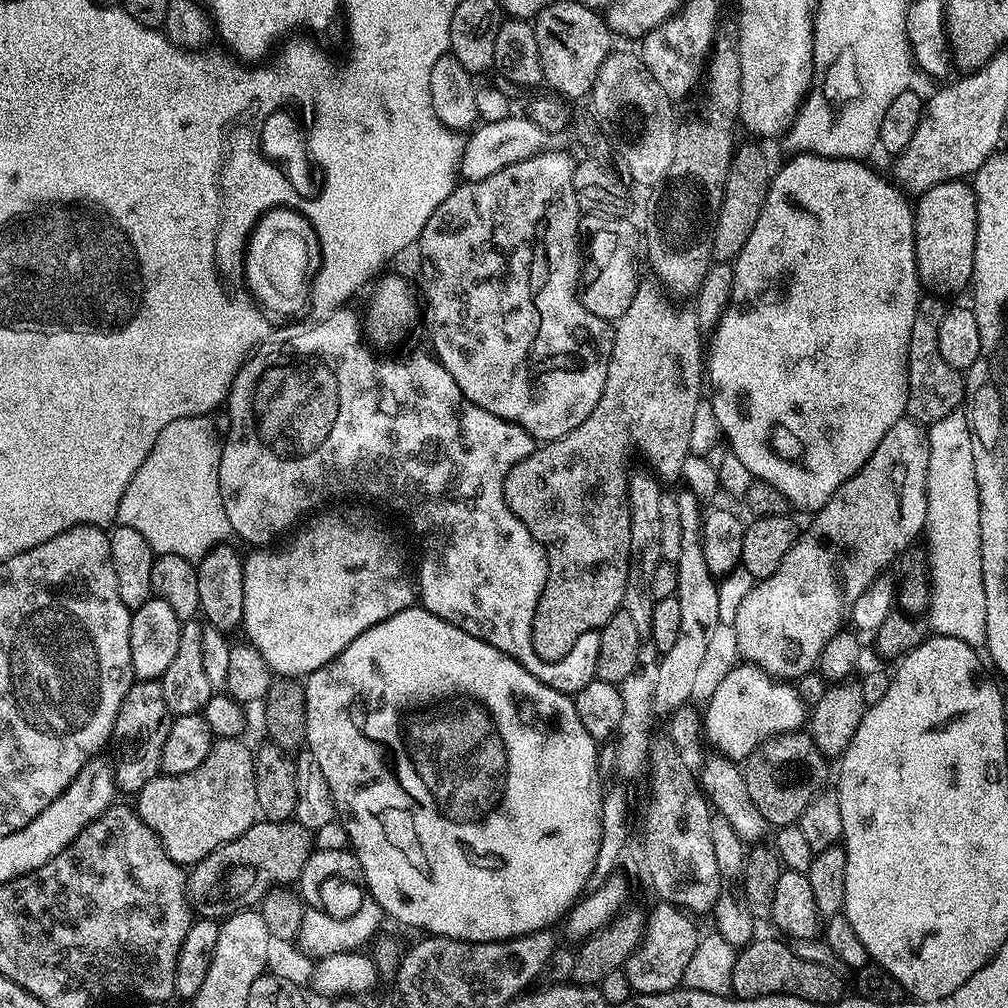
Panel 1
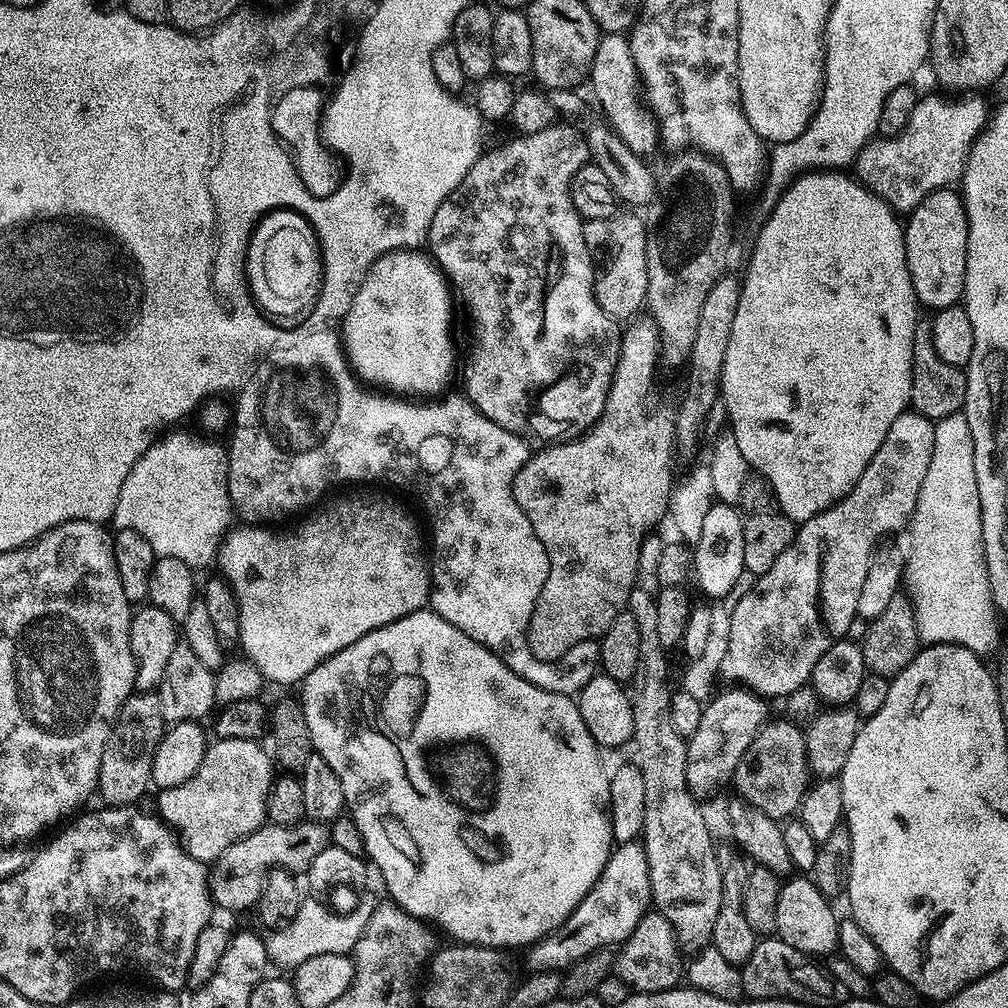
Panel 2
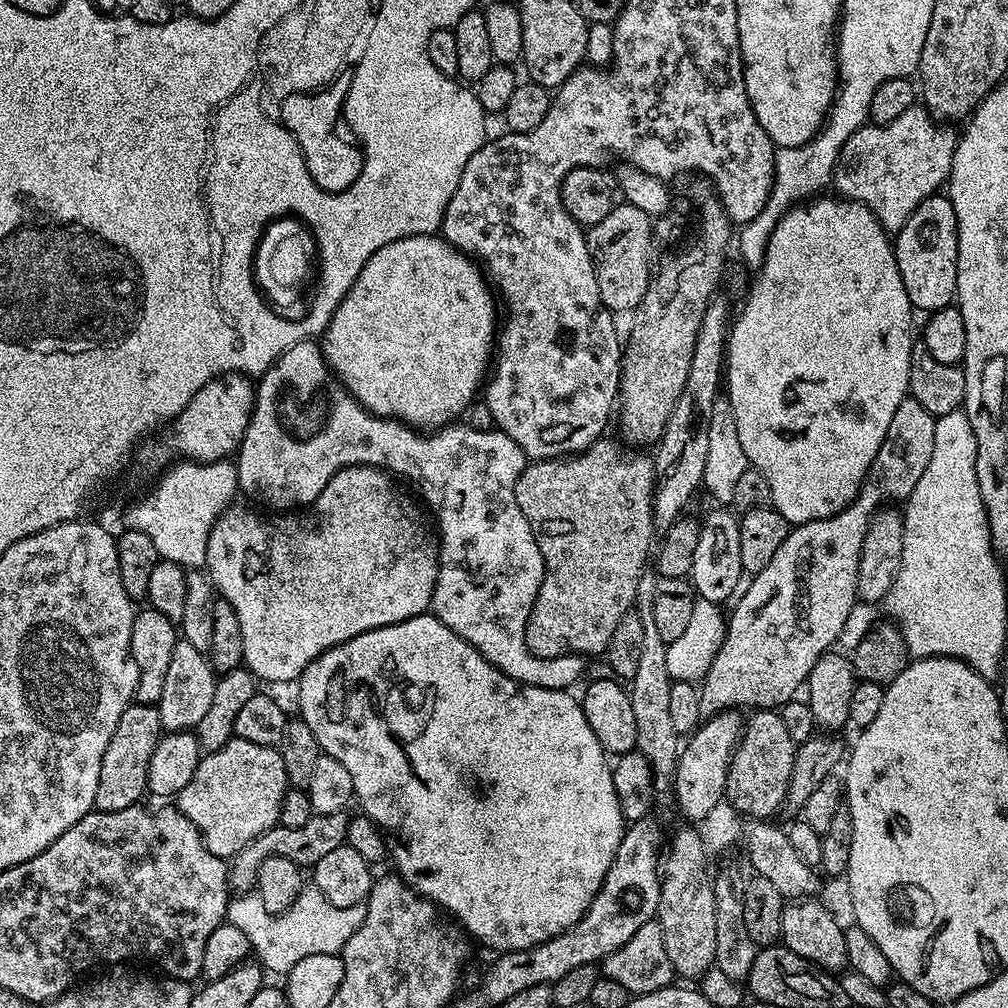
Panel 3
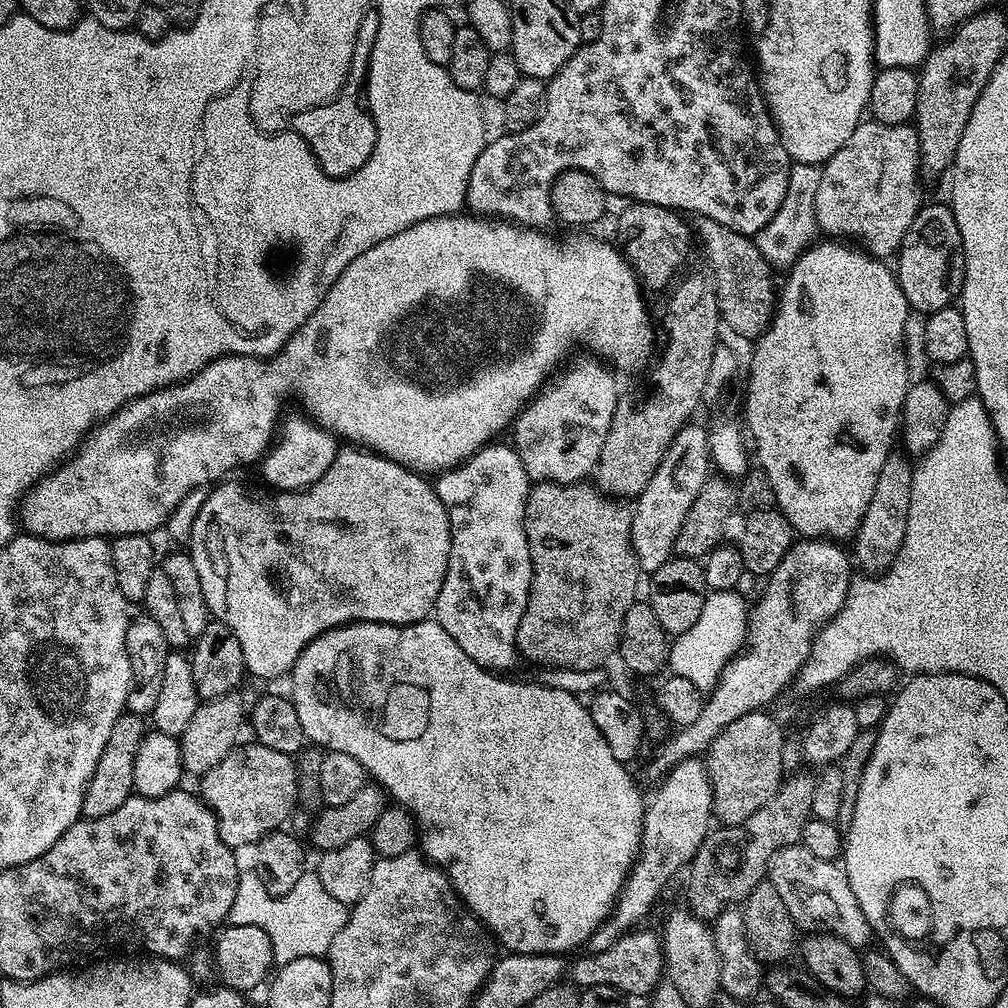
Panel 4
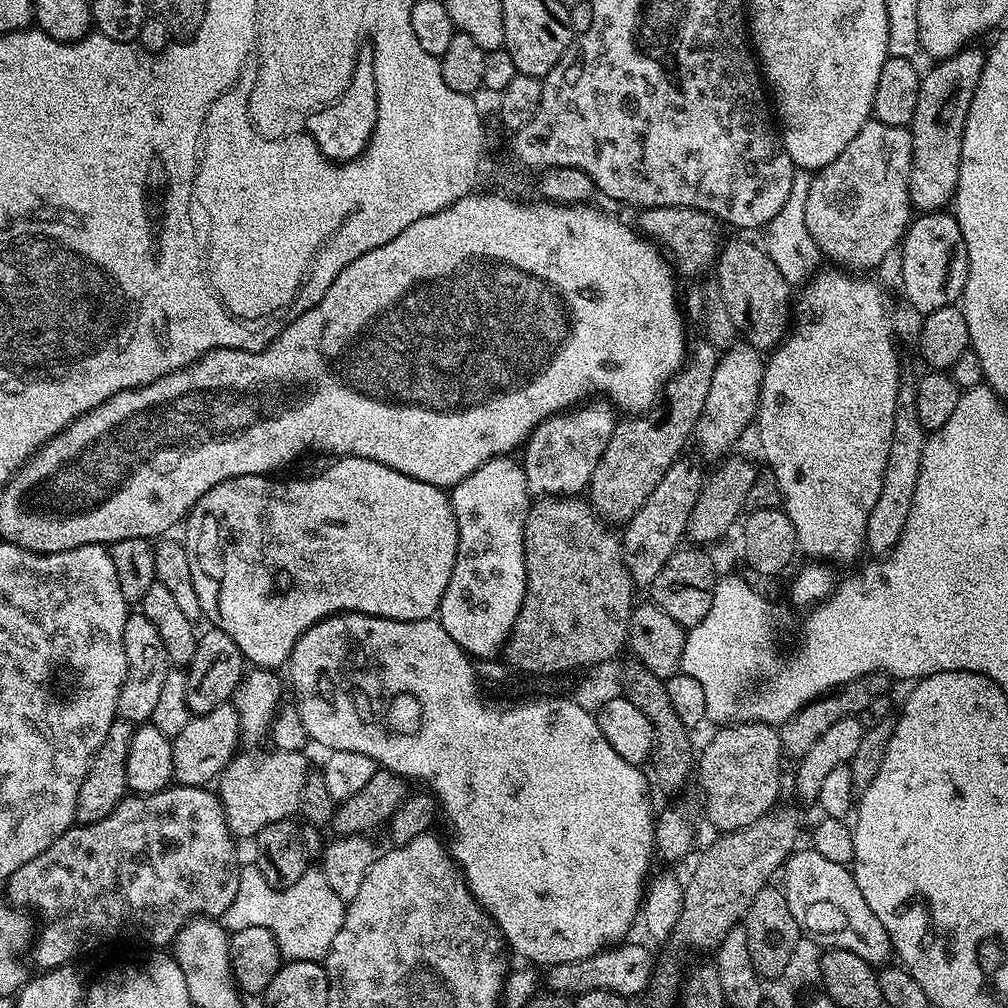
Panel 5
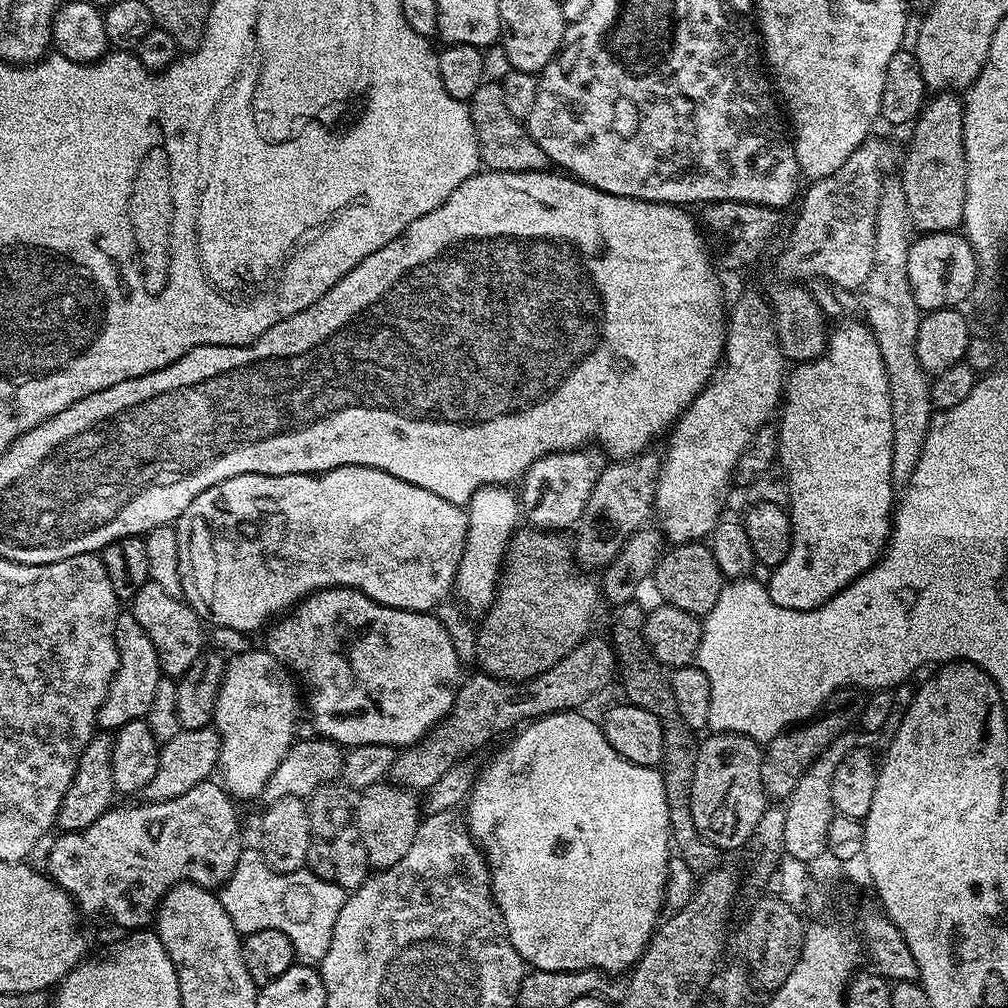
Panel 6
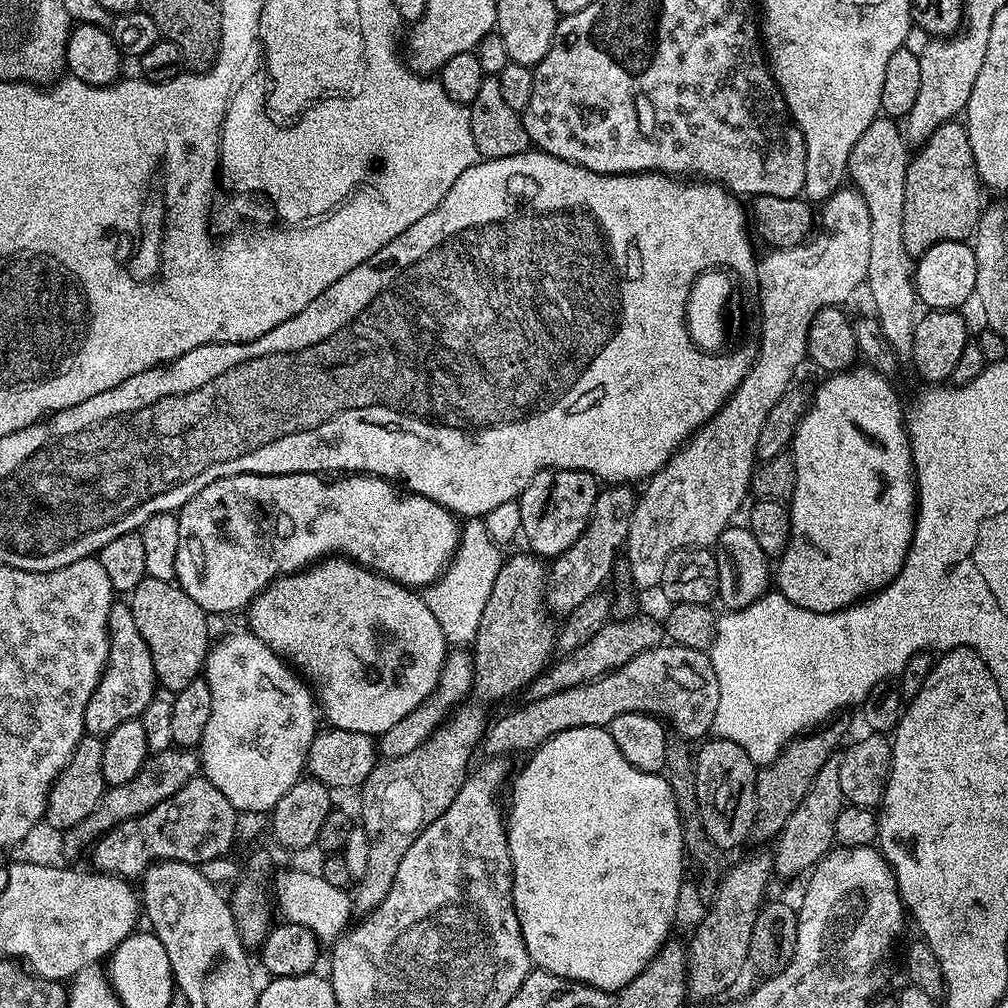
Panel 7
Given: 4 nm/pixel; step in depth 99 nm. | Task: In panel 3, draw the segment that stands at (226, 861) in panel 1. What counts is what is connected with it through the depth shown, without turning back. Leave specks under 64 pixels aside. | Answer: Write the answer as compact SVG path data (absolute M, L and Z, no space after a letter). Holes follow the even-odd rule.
M344 812L338 814L313 815L310 822L298 826L294 830L289 828L274 827L266 834L254 838L236 856L231 857L228 870L228 882L233 889L248 890L255 885L258 866L266 858L271 856L281 856L290 858L290 862L301 866L315 866L325 854L330 854L330 850L338 850L338 846L346 843L348 837L349 817Z

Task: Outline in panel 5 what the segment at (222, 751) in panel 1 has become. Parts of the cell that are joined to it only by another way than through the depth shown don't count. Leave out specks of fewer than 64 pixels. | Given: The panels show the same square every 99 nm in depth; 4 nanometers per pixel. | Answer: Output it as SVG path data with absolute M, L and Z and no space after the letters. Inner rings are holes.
M241 751L232 757L218 777L220 805L233 837L254 838L266 826L295 817L300 811L302 786L310 771L307 755L304 752L267 751Z

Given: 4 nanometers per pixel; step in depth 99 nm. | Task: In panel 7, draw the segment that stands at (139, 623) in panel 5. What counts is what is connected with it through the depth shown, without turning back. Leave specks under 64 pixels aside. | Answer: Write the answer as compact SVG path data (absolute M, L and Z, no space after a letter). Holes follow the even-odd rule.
M113 603L108 615L108 661L94 694L90 694L90 702L86 702L85 733L103 738L118 730L122 722L139 718L146 706L150 706L150 698L157 687L154 662L146 642L142 642L142 634L138 634L131 603Z

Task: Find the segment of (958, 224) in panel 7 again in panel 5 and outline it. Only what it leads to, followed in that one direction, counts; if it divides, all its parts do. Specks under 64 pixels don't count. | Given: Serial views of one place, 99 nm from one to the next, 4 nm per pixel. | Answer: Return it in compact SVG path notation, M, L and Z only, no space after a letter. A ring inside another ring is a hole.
M976 47L963 48L958 54L933 63L932 69L921 75L918 106L914 106L910 125L912 165L908 179L912 207L917 213L939 212L956 199L966 114L980 85L986 59L985 49Z

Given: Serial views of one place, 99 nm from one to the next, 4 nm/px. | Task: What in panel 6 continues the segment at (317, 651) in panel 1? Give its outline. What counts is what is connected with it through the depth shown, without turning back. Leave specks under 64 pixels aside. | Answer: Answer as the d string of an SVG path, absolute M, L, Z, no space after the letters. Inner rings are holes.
M347 464L341 468L331 468L329 472L306 476L242 474L226 478L226 482L218 482L198 494L198 498L194 498L194 502L190 502L190 506L186 506L184 513L174 522L174 527L178 534L178 562L186 603L196 611L201 621L209 625L217 624L218 627L229 628L232 632L256 632L264 623L267 625L275 621L281 614L295 609L300 601L323 588L357 588L362 594L387 608L427 613L439 609L447 601L444 599L450 596L456 582L458 566L462 562L462 550L466 546L468 513L461 505L446 502L446 498L438 498L438 494L430 494L430 490L422 490L422 486L402 482L402 478L394 478L394 474L361 464Z

